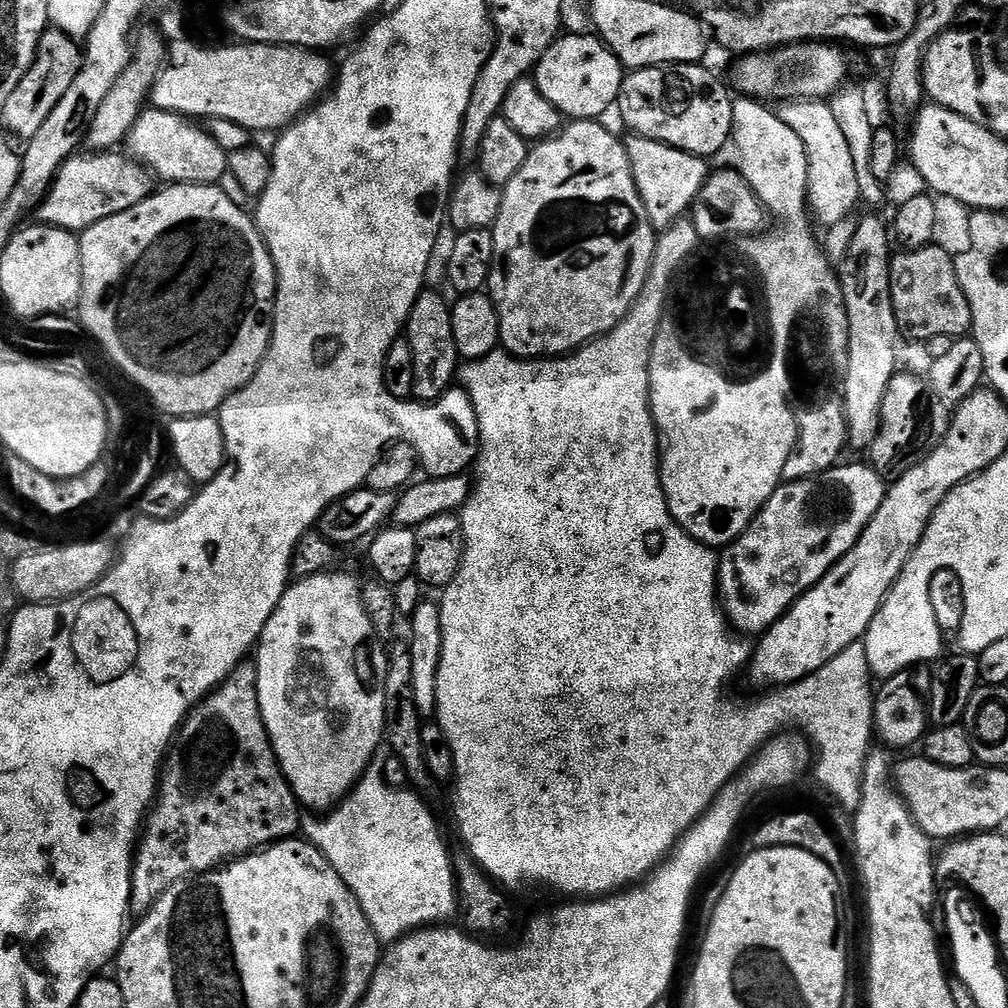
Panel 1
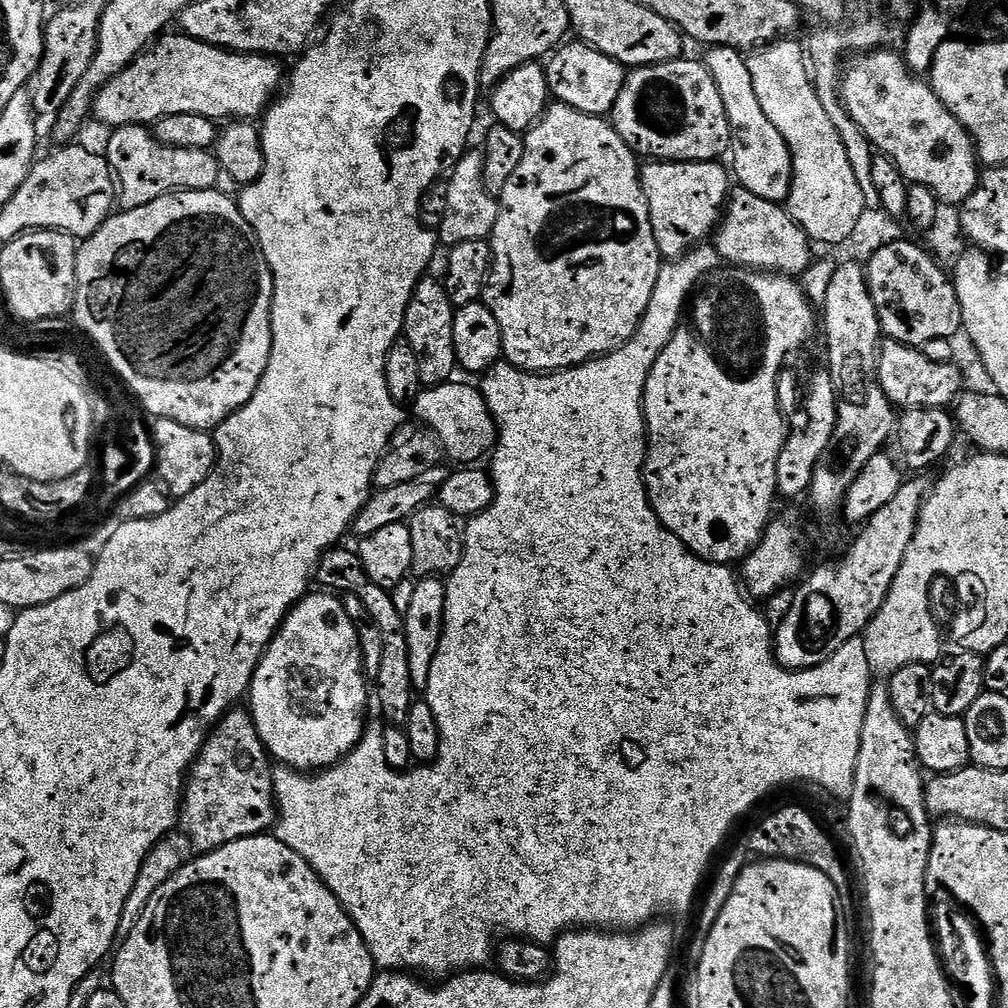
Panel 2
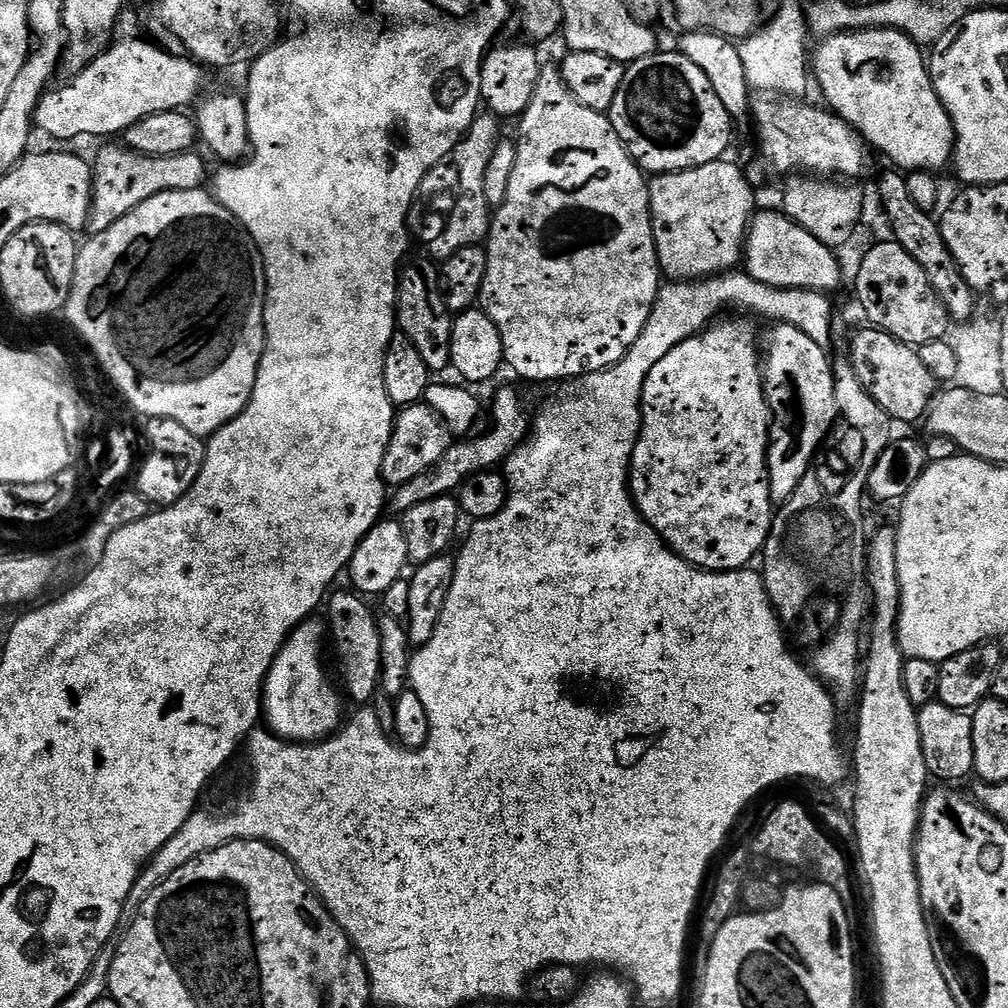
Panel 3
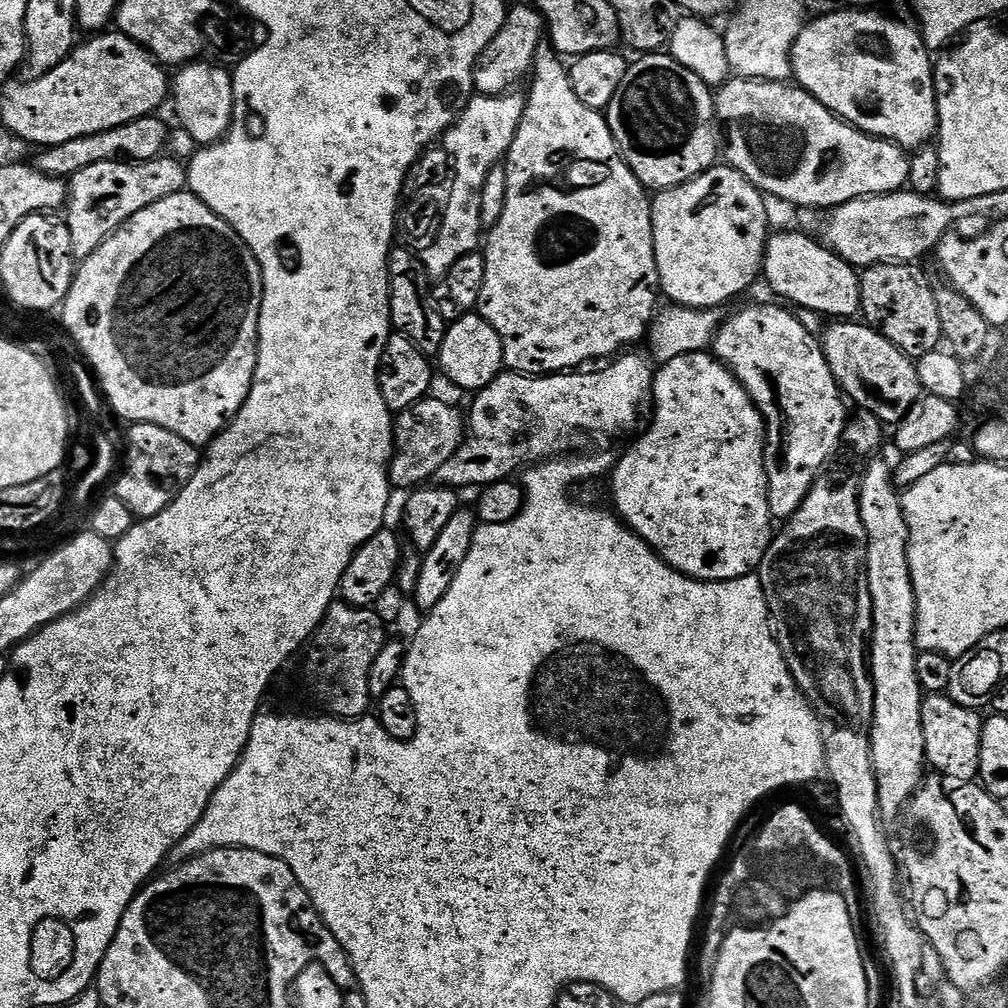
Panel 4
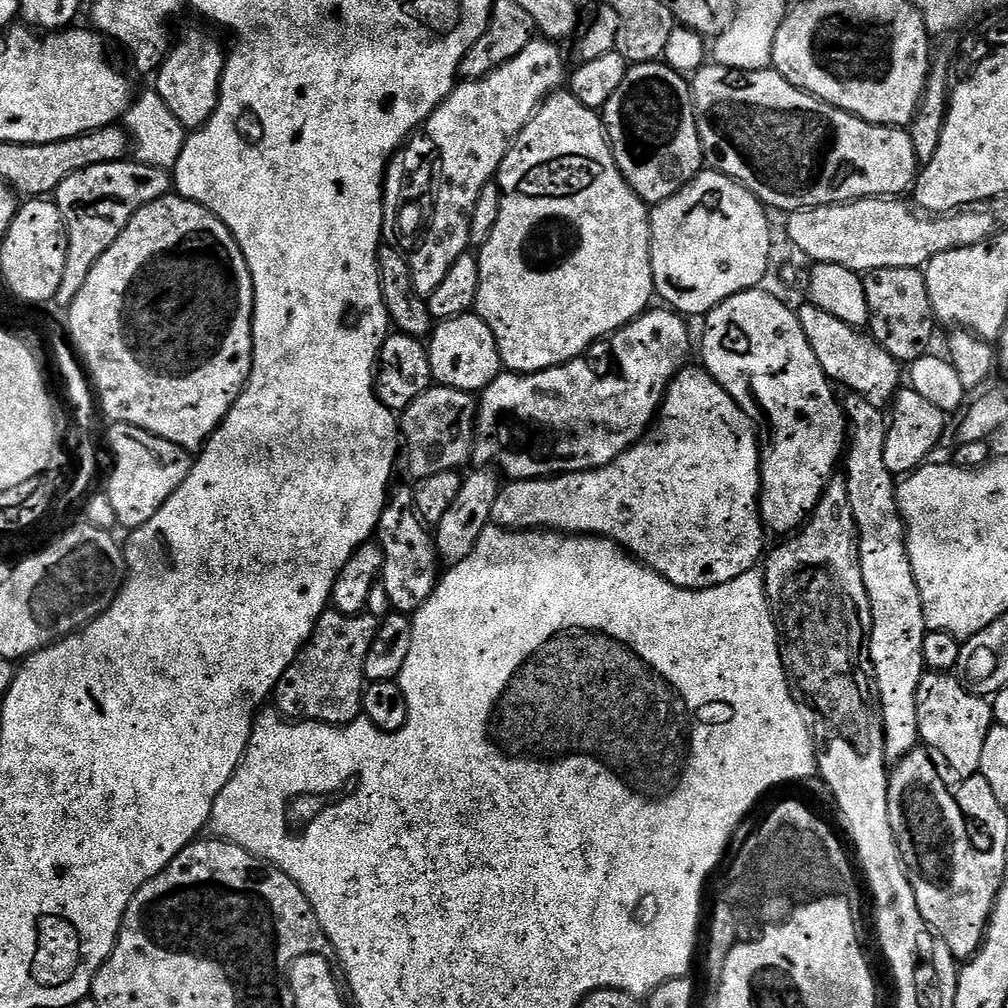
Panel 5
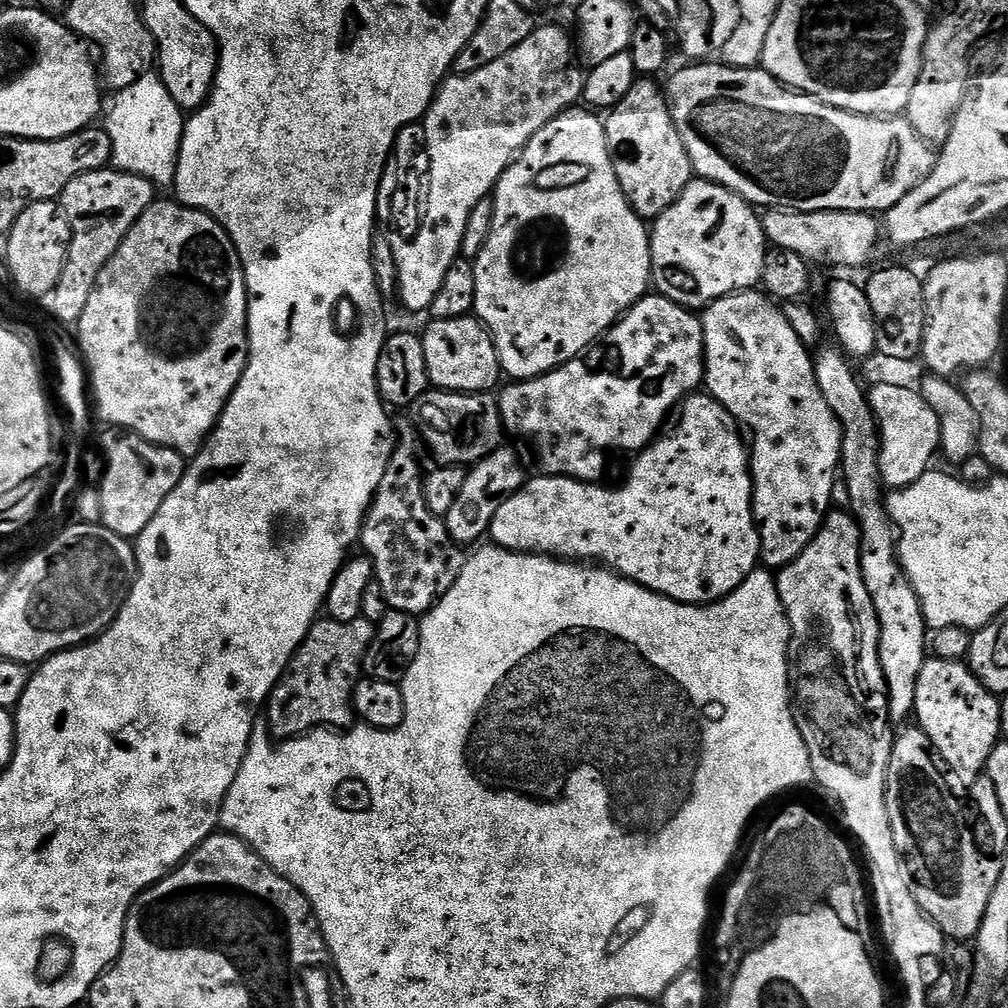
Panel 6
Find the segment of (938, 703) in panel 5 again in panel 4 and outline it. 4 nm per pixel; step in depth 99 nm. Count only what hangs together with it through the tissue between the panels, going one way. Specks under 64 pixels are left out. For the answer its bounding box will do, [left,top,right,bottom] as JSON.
[922,694,981,784]

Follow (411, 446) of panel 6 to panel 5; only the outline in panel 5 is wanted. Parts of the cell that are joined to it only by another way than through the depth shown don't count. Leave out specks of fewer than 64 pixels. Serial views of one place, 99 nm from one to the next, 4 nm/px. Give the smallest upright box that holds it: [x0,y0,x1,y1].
[374,488,442,614]

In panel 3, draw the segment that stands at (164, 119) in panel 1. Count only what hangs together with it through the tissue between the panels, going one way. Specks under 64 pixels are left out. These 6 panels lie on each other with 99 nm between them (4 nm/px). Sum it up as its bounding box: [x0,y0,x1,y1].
[87,143,210,234]

